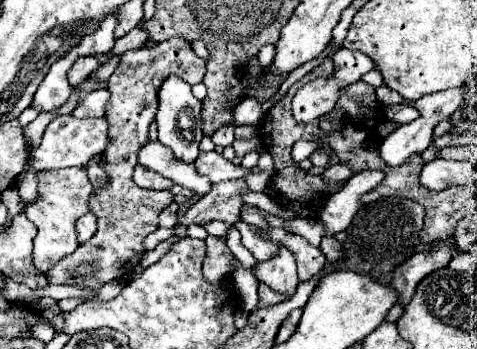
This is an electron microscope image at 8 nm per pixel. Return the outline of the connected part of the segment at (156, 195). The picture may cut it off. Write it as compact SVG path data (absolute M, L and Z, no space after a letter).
M174 37L164 43L156 43L152 47L140 47L134 51L126 51L120 59L120 65L108 79L108 91L110 101L106 105L106 121L108 121L108 139L110 145L106 147L102 159L102 167L106 171L108 183L92 193L90 199L90 211L96 215L98 229L92 239L82 243L72 255L60 259L52 269L48 269L46 277L52 285L66 285L74 283L74 279L66 279L66 271L74 269L78 263L104 263L104 275L102 281L92 283L94 287L100 287L108 281L122 279L132 273L132 269L140 263L142 255L146 253L144 239L148 233L158 229L158 215L162 209L166 209L174 195L170 191L152 191L142 189L132 181L132 171L138 163L136 155L138 149L148 141L148 125L156 117L158 107L158 89L170 75L180 77L182 81L196 85L202 83L202 77L206 73L204 59L200 59L188 41Z

